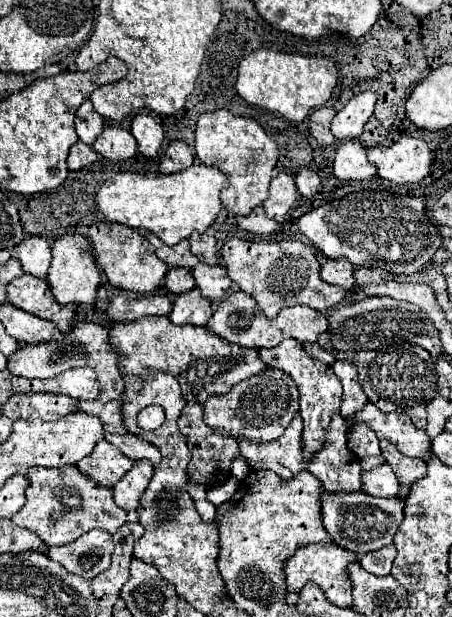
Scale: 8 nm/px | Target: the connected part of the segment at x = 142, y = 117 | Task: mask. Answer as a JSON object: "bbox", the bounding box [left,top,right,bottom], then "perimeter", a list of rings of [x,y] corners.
{"bbox":[131,113,163,157],"perimeter":[[[139,113],[131,123],[131,133],[137,139],[139,153],[145,157],[155,157],[163,143],[163,127],[147,113]]]}

